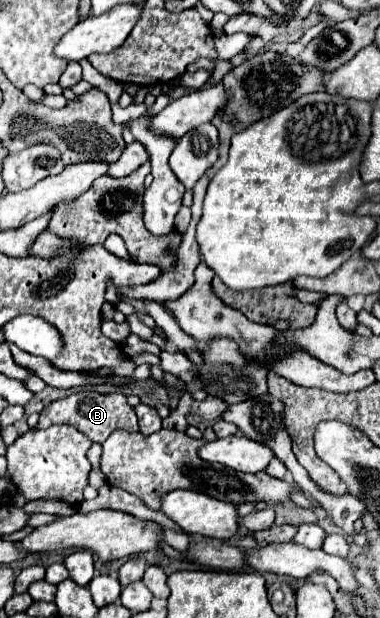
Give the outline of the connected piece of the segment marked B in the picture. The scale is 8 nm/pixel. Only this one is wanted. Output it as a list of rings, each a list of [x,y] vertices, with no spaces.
[[[81,391],[81,393],[75,393],[75,395],[69,395],[65,399],[59,399],[59,401],[53,401],[51,405],[47,405],[43,411],[41,411],[41,417],[39,417],[39,423],[35,429],[45,429],[45,427],[51,427],[51,425],[73,425],[75,429],[79,429],[83,435],[87,435],[91,441],[95,443],[101,443],[105,441],[113,431],[117,429],[125,429],[125,431],[139,431],[139,425],[137,425],[137,417],[135,417],[135,411],[133,407],[127,403],[127,397],[123,393],[109,393],[109,395],[103,395],[103,393],[95,393],[95,391]]]

